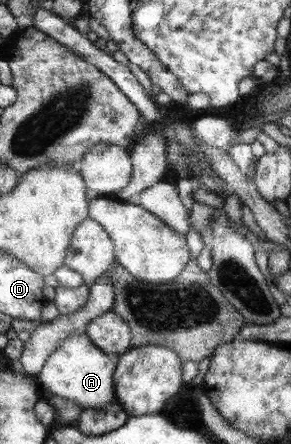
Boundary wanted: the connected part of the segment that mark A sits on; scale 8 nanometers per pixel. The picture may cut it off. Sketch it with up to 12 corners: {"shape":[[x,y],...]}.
{"shape":[[68,335],[35,378],[83,410],[116,401],[117,360]]}

